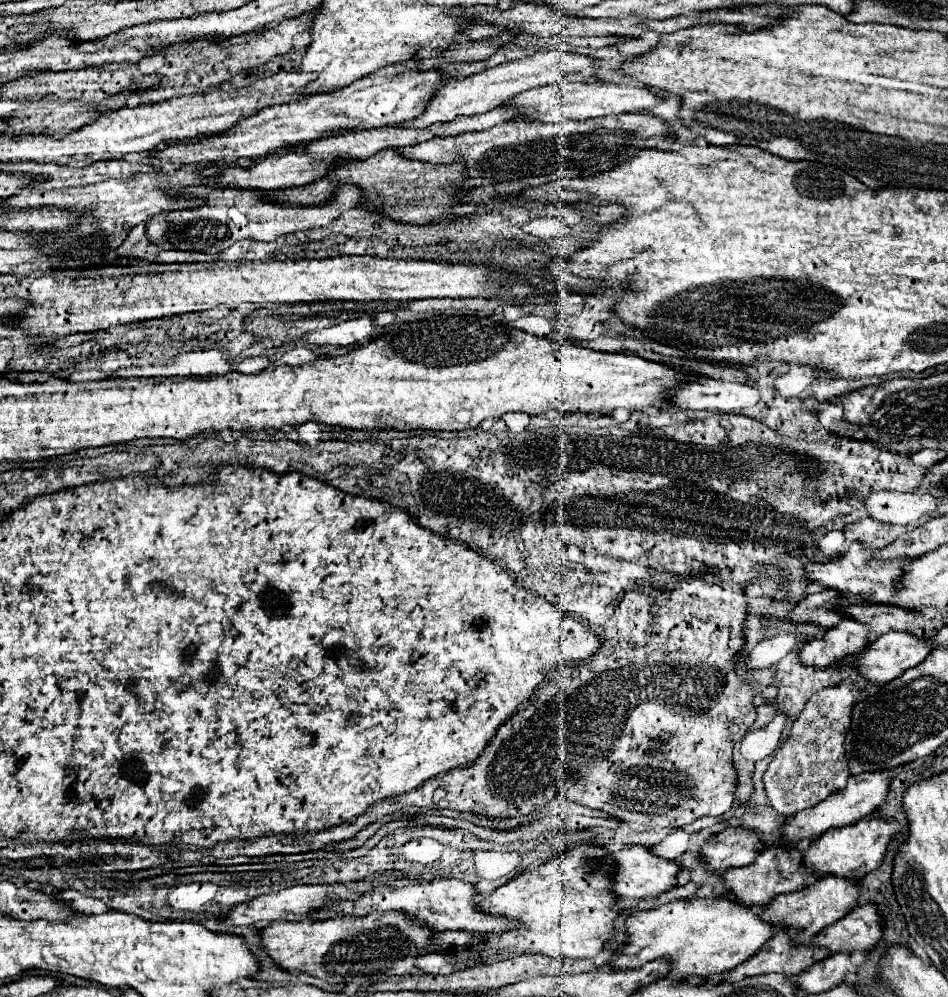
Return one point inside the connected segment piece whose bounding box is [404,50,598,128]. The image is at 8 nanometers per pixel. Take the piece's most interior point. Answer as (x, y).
(478, 93)

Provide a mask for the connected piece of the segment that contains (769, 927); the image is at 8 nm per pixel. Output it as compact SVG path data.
M726 896L672 900L646 912L634 912L626 920L626 926L628 944L618 952L618 958L612 962L612 966L618 970L638 968L654 958L670 958L670 976L678 980L692 976L708 978L712 974L730 972L754 956L762 944L774 936L774 930L778 930L774 924L754 914L750 906L732 902Z

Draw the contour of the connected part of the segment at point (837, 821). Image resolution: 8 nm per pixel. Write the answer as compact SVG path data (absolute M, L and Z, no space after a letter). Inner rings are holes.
M878 770L878 772L862 772L856 776L850 776L846 788L834 796L828 796L826 800L822 800L822 804L816 804L810 810L802 810L796 816L790 816L786 826L784 826L784 834L786 840L792 844L798 844L804 838L818 838L820 834L824 834L828 828L842 828L842 826L850 826L862 818L868 818L876 812L876 808L882 804L882 800L886 800L888 792L890 792L890 770Z

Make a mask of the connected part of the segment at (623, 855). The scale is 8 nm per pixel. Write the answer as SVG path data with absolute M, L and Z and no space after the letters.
M630 846L630 848L624 848L624 850L620 850L620 852L614 854L614 860L618 864L614 892L618 896L622 896L622 898L636 898L636 900L642 900L642 898L648 898L648 896L656 898L662 892L678 886L676 880L678 880L678 874L680 874L682 866L676 860L666 860L666 858L656 856L646 846Z

